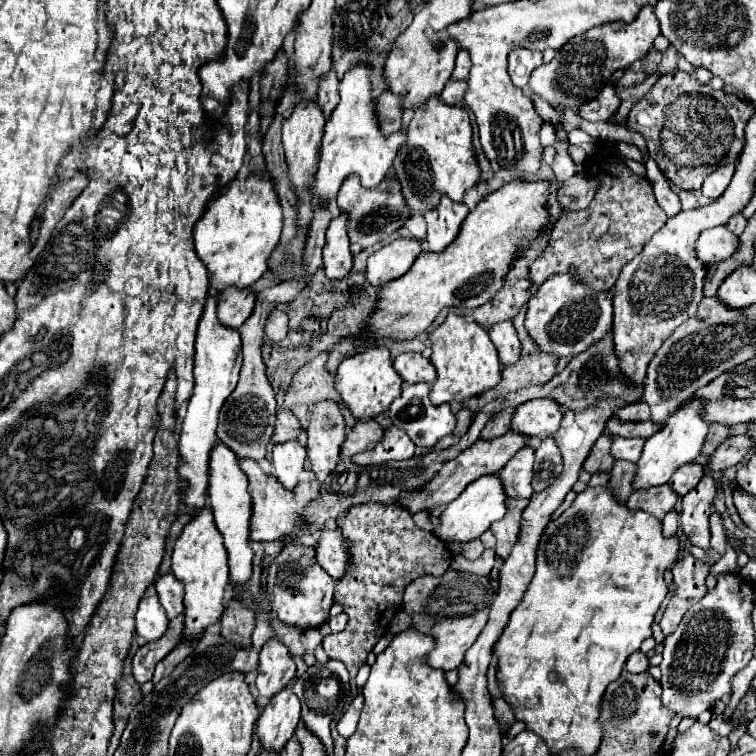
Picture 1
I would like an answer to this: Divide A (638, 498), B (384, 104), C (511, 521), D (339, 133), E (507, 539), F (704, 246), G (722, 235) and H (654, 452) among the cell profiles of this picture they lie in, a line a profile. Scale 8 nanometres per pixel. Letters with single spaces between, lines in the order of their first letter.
A
B
C E
D
F G
H

